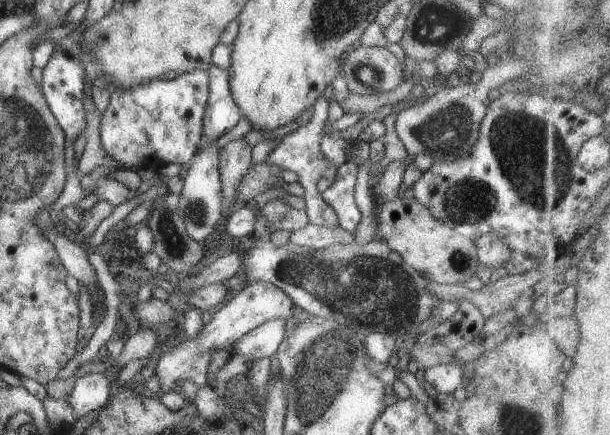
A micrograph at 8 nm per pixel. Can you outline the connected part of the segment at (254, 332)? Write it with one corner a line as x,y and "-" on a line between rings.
275,317
257,325
235,341
230,354
243,355
252,361
269,358
285,338
285,319

